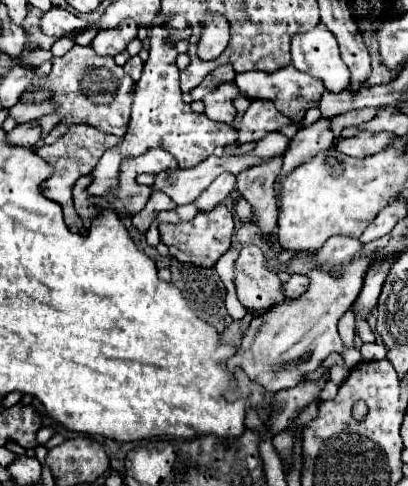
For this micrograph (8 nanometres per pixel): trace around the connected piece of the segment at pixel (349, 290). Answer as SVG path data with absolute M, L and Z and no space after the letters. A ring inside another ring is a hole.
M330 237L322 249L314 253L320 269L310 273L310 287L300 299L288 299L282 305L266 311L264 315L252 319L252 325L236 351L234 357L226 361L230 371L242 369L250 381L258 383L266 393L278 393L282 389L298 385L308 373L316 371L322 361L342 345L336 323L352 307L358 293L362 291L362 281L370 259L354 259L356 253L362 253L364 245L352 237ZM338 267L342 277L332 277L330 269Z

